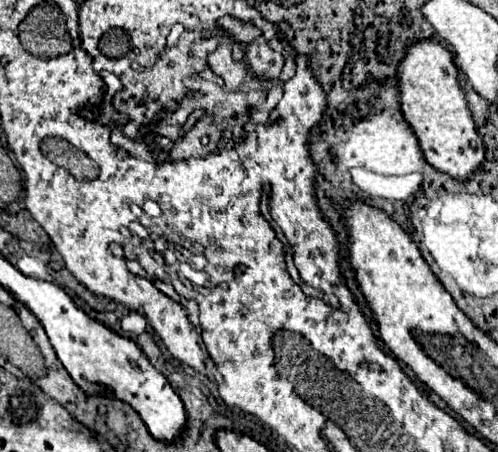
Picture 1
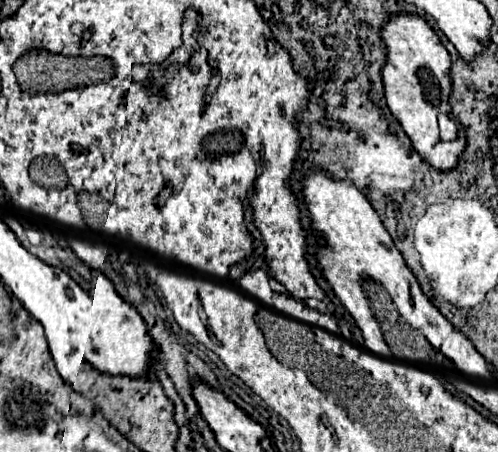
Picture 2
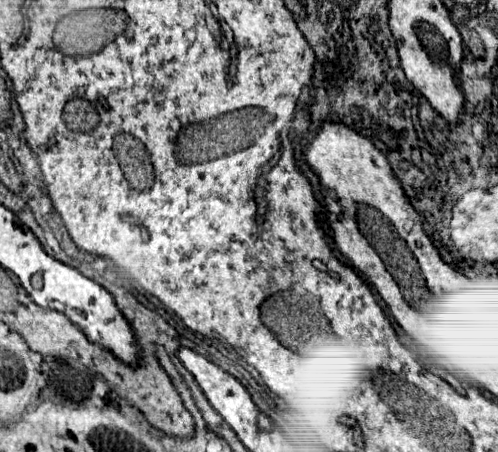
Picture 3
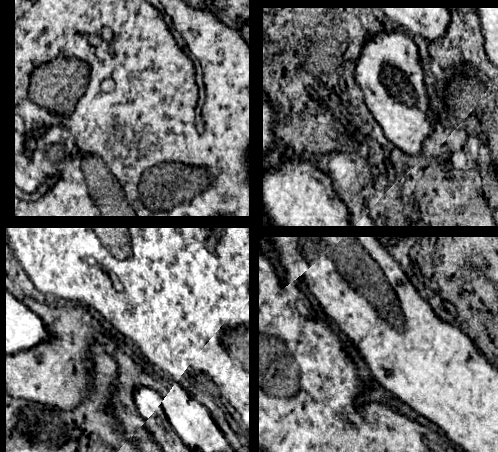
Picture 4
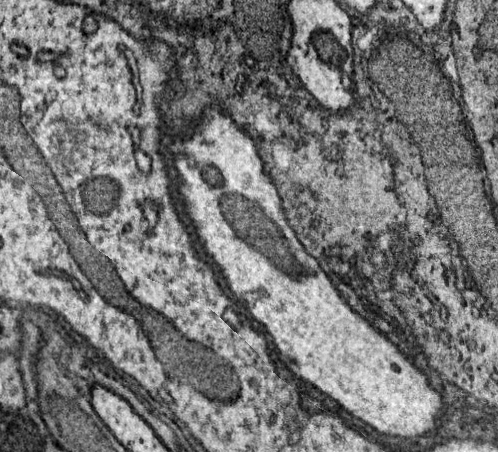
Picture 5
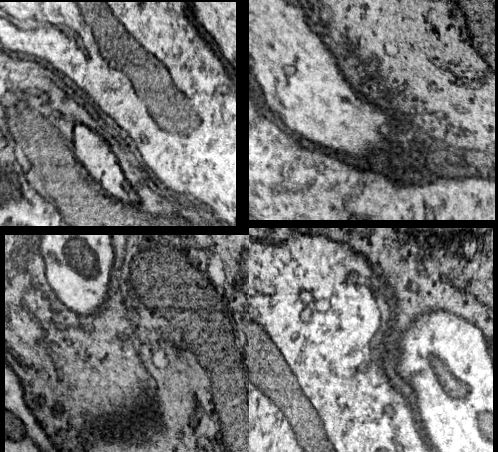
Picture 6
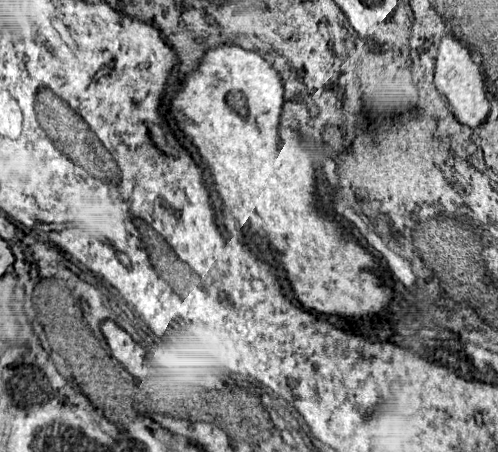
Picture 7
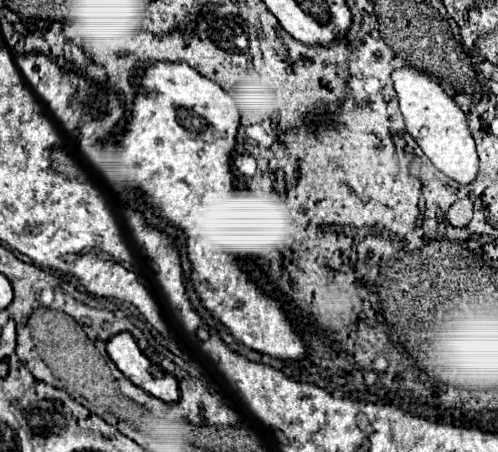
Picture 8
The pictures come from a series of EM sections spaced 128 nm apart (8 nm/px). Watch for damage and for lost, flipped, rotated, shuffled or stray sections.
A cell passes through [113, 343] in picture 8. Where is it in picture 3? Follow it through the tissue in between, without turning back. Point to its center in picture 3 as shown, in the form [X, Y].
[225, 394]

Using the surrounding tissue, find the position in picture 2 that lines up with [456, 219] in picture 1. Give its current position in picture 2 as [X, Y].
[454, 230]

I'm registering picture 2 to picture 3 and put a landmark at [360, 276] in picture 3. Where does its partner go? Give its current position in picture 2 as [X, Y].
[326, 302]

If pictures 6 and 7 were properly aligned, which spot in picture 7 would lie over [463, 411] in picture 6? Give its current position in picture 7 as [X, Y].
[262, 164]

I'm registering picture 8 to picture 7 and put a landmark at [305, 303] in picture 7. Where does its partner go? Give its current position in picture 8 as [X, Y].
[278, 357]

